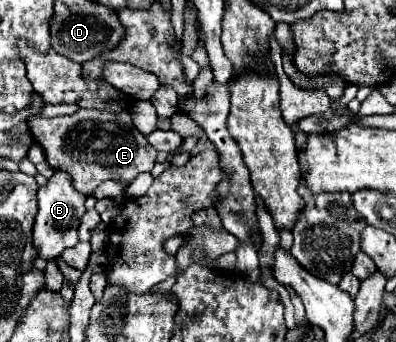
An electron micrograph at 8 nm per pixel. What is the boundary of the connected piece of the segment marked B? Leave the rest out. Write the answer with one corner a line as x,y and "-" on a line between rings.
55,172
45,186
39,188
39,212
33,226
33,242
39,248
39,256
45,260
61,256
65,248
71,248
79,242
77,238
77,226
81,222
81,216
87,212
85,208
85,194
79,194
73,188
73,180
65,172

